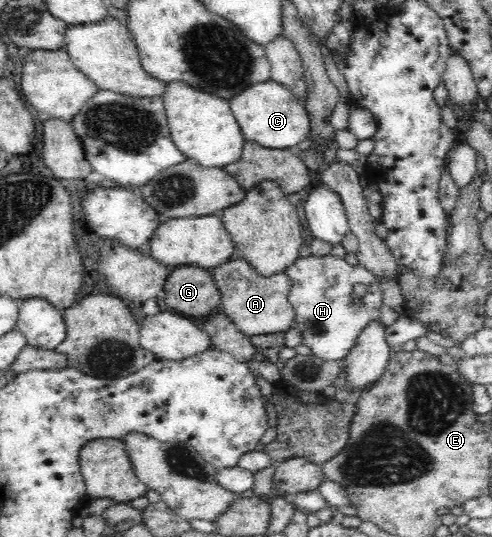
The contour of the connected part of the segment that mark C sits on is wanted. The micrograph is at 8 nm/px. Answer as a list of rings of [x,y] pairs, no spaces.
[[[272,78],[268,82],[247,86],[230,100],[230,105],[247,142],[268,150],[295,150],[298,144],[310,139],[311,120],[305,102]]]

